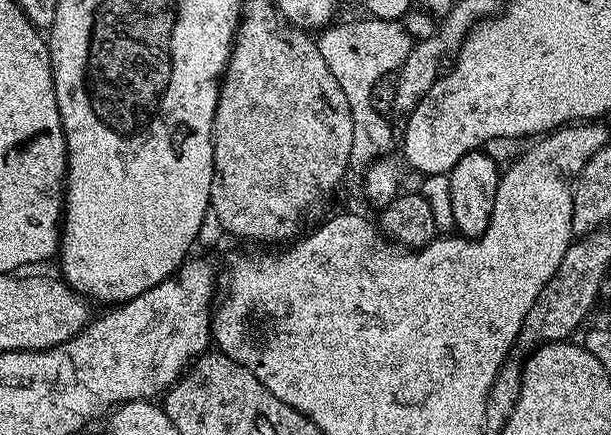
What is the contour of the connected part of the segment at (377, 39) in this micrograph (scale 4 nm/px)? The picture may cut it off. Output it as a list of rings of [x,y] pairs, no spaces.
[[[363,17],[358,21],[340,21],[327,26],[317,36],[318,50],[323,56],[328,69],[336,78],[336,83],[343,88],[349,110],[352,111],[352,151],[349,153],[350,169],[365,172],[375,161],[387,156],[396,135],[385,114],[380,114],[372,107],[372,89],[379,79],[389,76],[403,65],[411,54],[414,38],[401,26],[402,23],[378,18]]]

